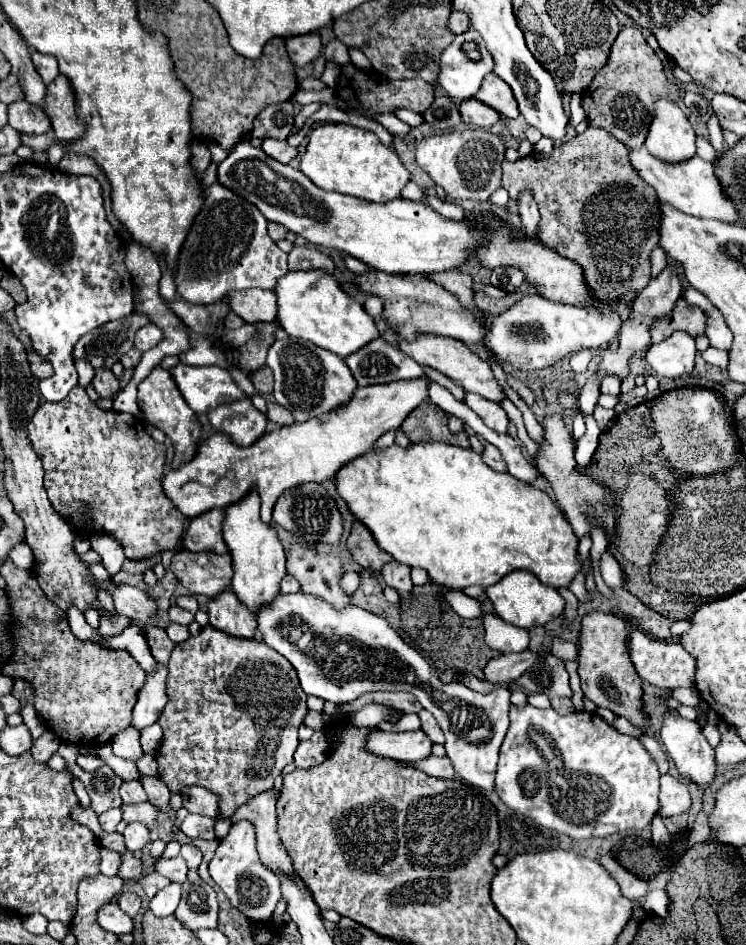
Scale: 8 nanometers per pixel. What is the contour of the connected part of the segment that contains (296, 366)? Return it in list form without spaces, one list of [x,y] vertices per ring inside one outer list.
[[[304,339],[276,341],[268,351],[266,363],[272,367],[276,377],[276,403],[286,407],[298,423],[308,421],[308,417],[320,417],[328,411],[334,411],[336,407],[344,407],[344,403],[348,403],[352,393],[358,389],[358,383],[352,379],[348,365],[338,355],[332,355],[330,351],[324,351]]]

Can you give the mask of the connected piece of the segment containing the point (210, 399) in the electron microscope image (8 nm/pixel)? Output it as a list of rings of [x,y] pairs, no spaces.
[[[178,363],[170,369],[176,385],[186,399],[186,403],[196,413],[206,413],[224,403],[234,403],[248,397],[232,379],[228,369],[222,367],[190,367]]]

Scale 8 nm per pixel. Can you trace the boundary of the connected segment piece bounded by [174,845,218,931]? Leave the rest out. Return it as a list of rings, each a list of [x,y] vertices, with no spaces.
[[[182,845],[180,855],[188,865],[188,879],[182,885],[182,901],[176,909],[176,919],[192,929],[216,929],[218,927],[218,899],[216,891],[198,875],[202,853],[194,845]]]

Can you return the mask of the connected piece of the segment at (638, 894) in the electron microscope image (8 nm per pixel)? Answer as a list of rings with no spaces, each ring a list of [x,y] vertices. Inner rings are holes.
[[[610,855],[600,857],[600,865],[604,865],[606,871],[612,875],[612,879],[616,879],[616,883],[620,885],[620,891],[628,899],[638,901],[638,899],[642,899],[648,893],[648,883],[642,881],[642,879],[638,879],[636,875],[632,875],[630,871],[626,871],[624,867],[620,867]]]

